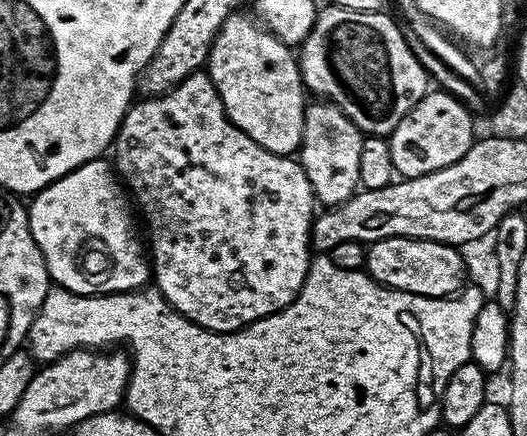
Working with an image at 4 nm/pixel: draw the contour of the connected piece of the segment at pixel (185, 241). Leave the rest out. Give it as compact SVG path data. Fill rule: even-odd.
M198 71L183 79L183 83L179 83L174 89L134 100L125 112L121 126L117 129L111 153L117 156L115 172L123 182L124 188L131 194L132 200L133 197L137 200L136 208L139 210L140 220L141 217L145 220L145 229L149 232L147 253L151 258L152 280L154 282L157 280L155 288L158 293L164 295L165 301L176 313L183 314L188 321L194 321L196 325L209 329L212 333L233 333L236 329L243 329L259 319L277 313L280 309L286 309L297 298L309 274L315 216L313 188L300 160L289 155L267 151L259 143L255 143L255 139L248 137L242 129L233 125L233 120L225 114L223 103L208 72Z

